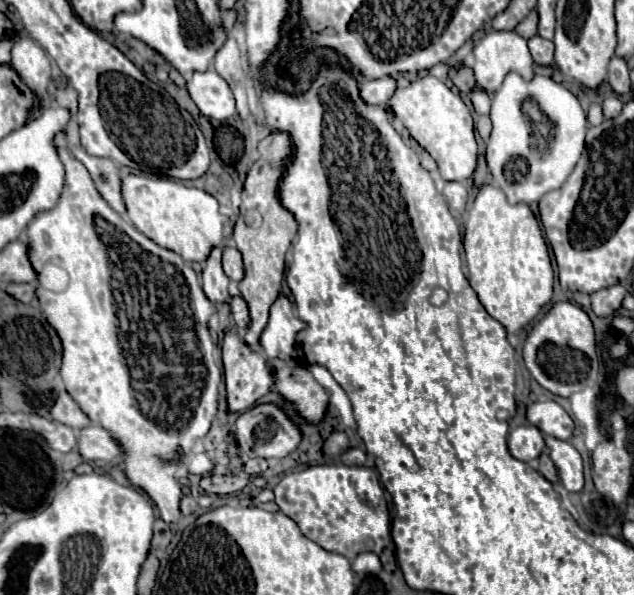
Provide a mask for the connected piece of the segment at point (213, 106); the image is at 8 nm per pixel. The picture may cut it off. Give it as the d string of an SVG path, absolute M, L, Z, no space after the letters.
M213 69L195 73L187 83L187 91L199 111L211 119L227 119L235 115L235 99L227 81Z

